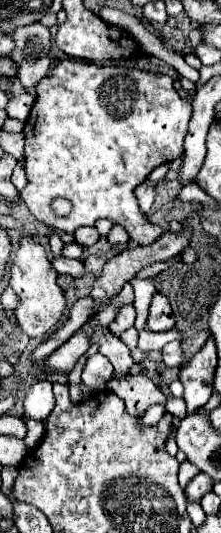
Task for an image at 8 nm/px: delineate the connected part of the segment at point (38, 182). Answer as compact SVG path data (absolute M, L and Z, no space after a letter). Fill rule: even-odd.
M78 59L60 61L48 77L36 87L36 103L24 125L26 153L24 167L28 183L20 197L34 213L34 217L58 231L74 233L78 227L94 225L98 219L112 219L122 225L130 239L138 245L154 243L164 231L152 225L138 209L136 187L144 183L148 173L182 155L182 141L186 137L192 105L180 99L168 75L142 71L130 65L94 65ZM54 199L68 199L72 209L66 217L56 217L52 211Z

